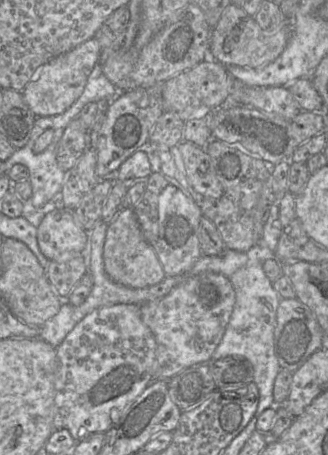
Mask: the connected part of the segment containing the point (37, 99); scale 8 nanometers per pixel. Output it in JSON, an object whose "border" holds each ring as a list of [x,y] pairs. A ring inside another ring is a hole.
{"border":[[[92,38],[69,52],[61,54],[44,64],[21,91],[24,101],[36,117],[49,117],[64,113],[82,95],[89,75],[99,63],[101,47]]]}

